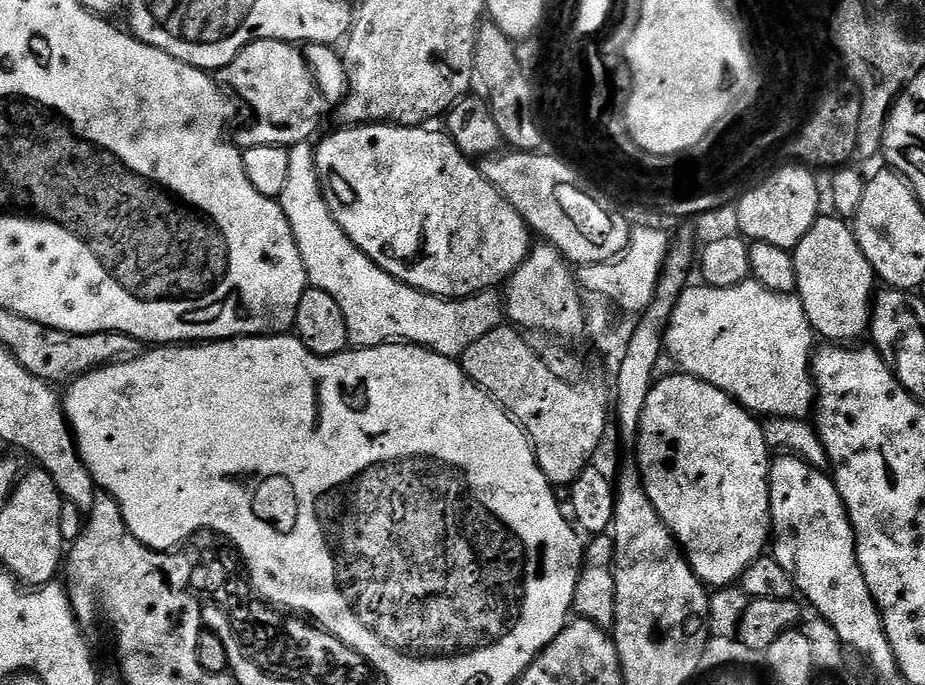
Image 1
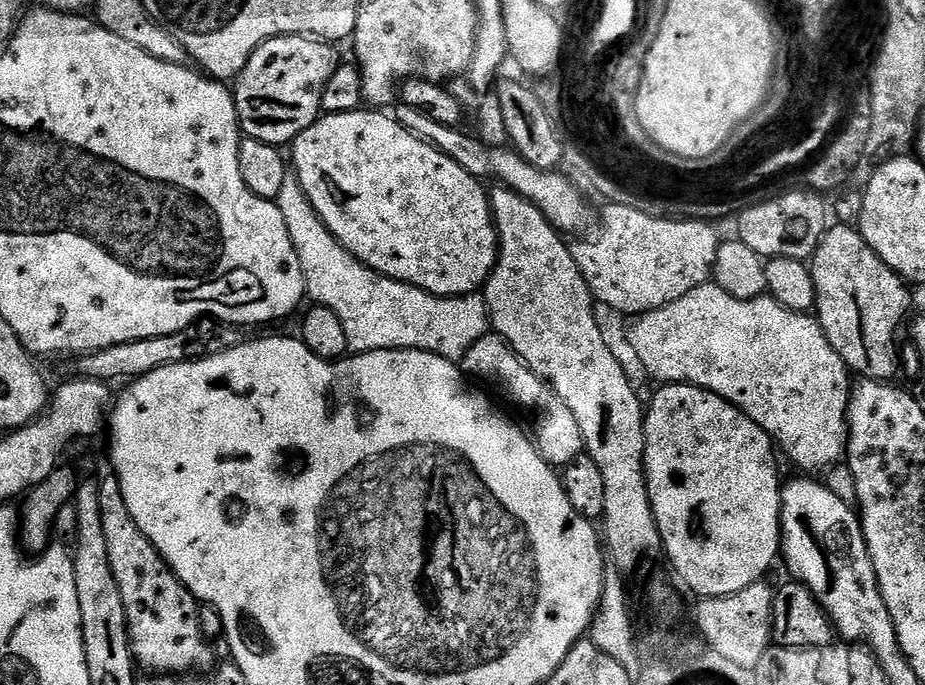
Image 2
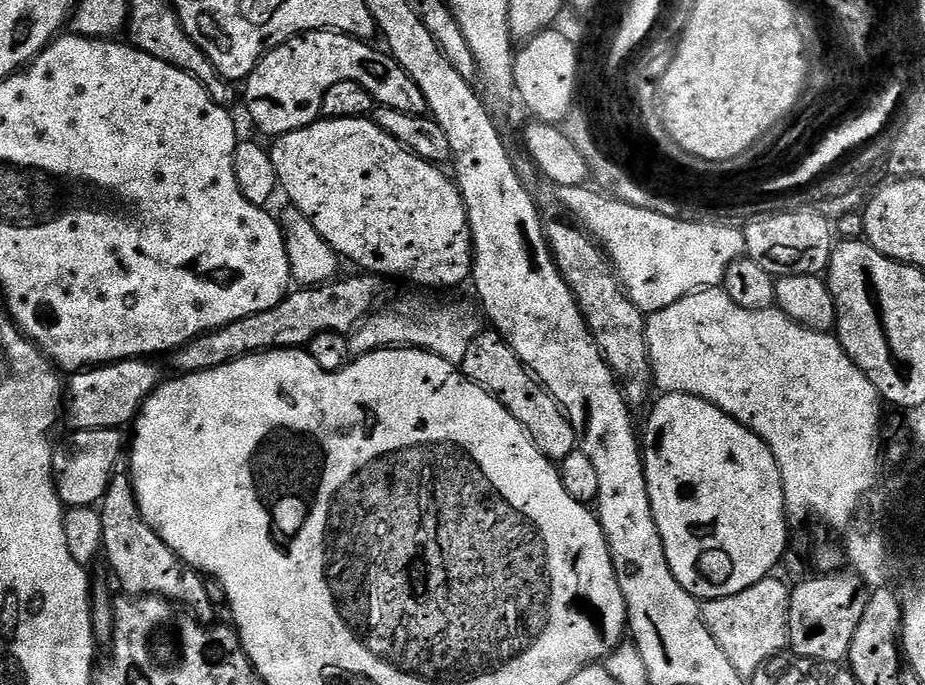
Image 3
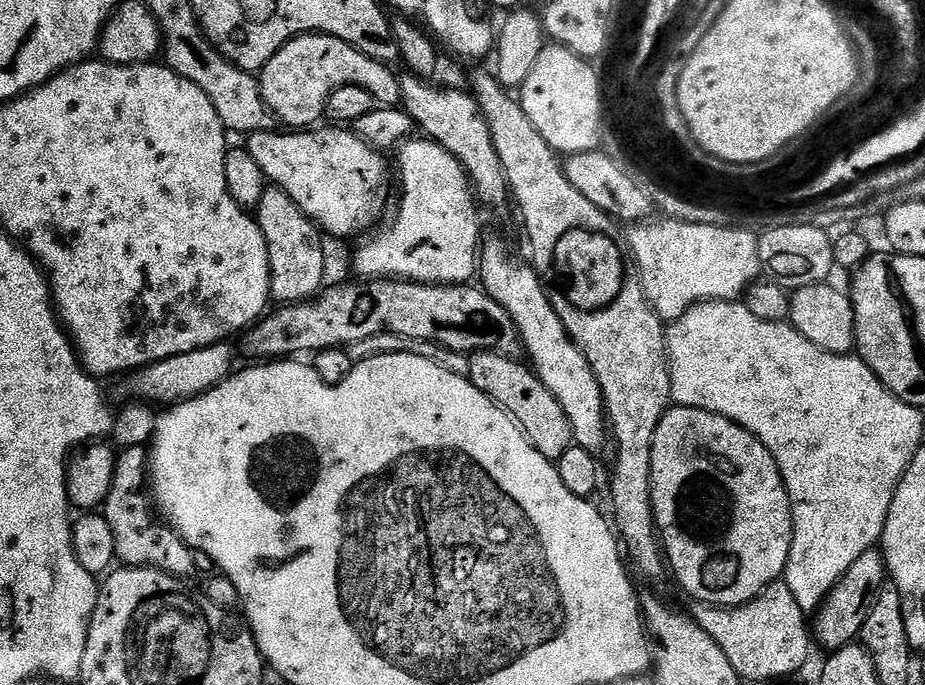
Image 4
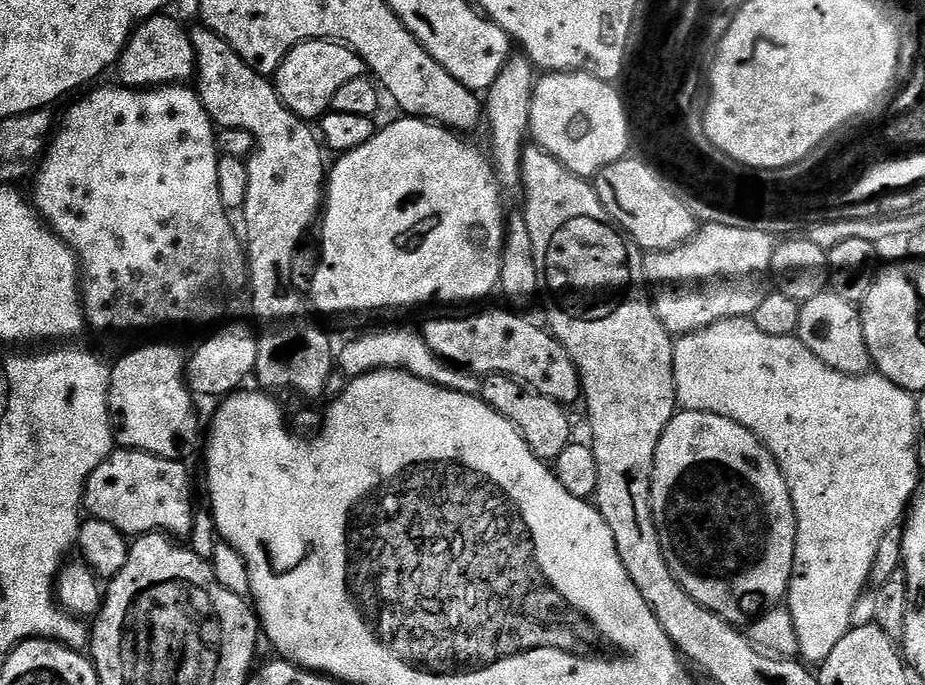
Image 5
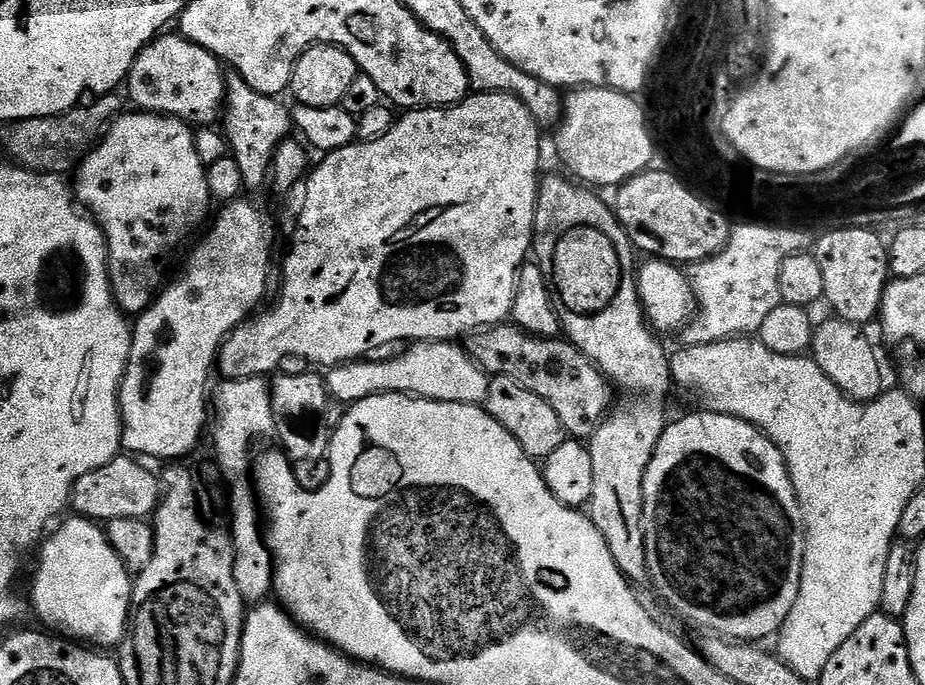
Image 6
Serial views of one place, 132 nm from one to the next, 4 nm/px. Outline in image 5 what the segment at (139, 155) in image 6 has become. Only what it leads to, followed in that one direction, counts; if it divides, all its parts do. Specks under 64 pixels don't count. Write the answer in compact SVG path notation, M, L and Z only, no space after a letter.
M166 84L162 88L141 89L115 87L93 87L89 96L81 95L77 104L69 106L64 121L61 124L59 121L47 153L41 159L35 173L34 207L44 223L71 246L77 260L80 261L84 318L91 331L93 328L100 336L136 336L139 332L148 332L151 328L164 328L167 324L204 324L207 320L216 320L224 308L224 299L240 287L243 289L248 283L245 245L238 235L237 225L235 228L228 217L231 216L229 209L224 208L222 198L218 198L220 156L216 146L217 129L206 114L200 101L200 93L195 87L184 84Z

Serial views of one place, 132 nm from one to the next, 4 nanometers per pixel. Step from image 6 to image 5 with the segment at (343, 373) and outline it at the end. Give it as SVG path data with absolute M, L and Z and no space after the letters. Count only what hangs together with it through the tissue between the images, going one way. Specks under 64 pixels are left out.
M388 328L385 332L372 332L369 336L360 336L357 340L342 345L341 348L339 345L338 368L349 378L365 376L367 372L377 372L383 368L401 368L402 371L437 384L440 388L469 394L479 393L482 383L481 377L455 367L438 354L434 354L434 350L426 346L424 337L419 331L407 332L404 328Z

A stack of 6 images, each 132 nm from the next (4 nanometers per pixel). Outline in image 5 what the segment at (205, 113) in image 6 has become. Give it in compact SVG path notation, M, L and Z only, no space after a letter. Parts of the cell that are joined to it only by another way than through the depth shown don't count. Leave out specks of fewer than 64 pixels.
M157 14L141 22L132 31L114 72L120 75L119 83L126 88L162 88L166 84L184 84L196 74L194 46L189 29L183 28L172 14Z

